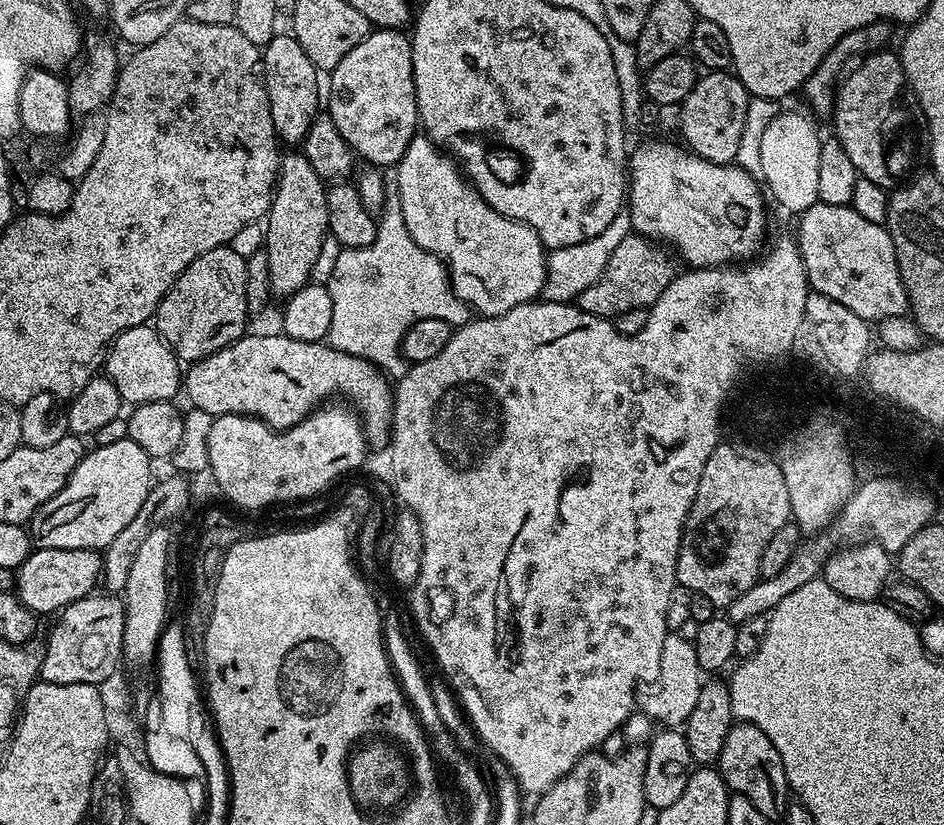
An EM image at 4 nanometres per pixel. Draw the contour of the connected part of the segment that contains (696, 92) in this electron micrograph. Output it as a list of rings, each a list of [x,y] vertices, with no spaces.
[[[728,70],[703,73],[678,106],[678,124],[685,147],[704,159],[733,163],[744,130],[749,99],[750,94],[735,73]]]

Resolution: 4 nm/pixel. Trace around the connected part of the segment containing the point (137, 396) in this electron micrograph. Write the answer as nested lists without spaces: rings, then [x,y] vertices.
[[[139,324],[134,326],[130,330],[126,330],[121,336],[117,336],[115,340],[112,341],[110,347],[107,349],[106,357],[108,356],[108,361],[105,362],[103,371],[106,373],[108,380],[114,382],[114,386],[118,390],[121,401],[125,405],[135,406],[137,404],[145,404],[146,402],[154,402],[155,400],[172,400],[175,397],[175,392],[179,393],[182,388],[182,364],[178,359],[175,352],[164,343],[164,339],[161,338],[159,332],[156,331],[155,327],[149,326],[148,324]]]

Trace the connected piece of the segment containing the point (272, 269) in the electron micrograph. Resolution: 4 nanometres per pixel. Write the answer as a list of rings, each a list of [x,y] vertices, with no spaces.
[[[303,153],[281,155],[280,174],[268,208],[263,243],[269,256],[269,286],[273,297],[290,297],[309,283],[328,235],[325,181],[314,174],[314,166],[306,162]]]

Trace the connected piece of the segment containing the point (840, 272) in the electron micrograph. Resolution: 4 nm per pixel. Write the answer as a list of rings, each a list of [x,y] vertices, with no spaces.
[[[817,203],[798,216],[800,257],[813,292],[842,303],[869,322],[879,322],[909,311],[908,295],[898,270],[894,242],[887,227],[862,218],[849,205]]]

